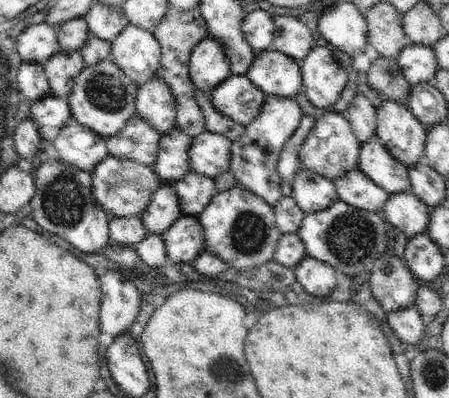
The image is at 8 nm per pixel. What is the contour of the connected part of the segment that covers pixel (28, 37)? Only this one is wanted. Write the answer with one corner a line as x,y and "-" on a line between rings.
45,22
28,27
19,36
18,56
27,63
43,64
48,62
61,51
57,31
57,27
47,25

